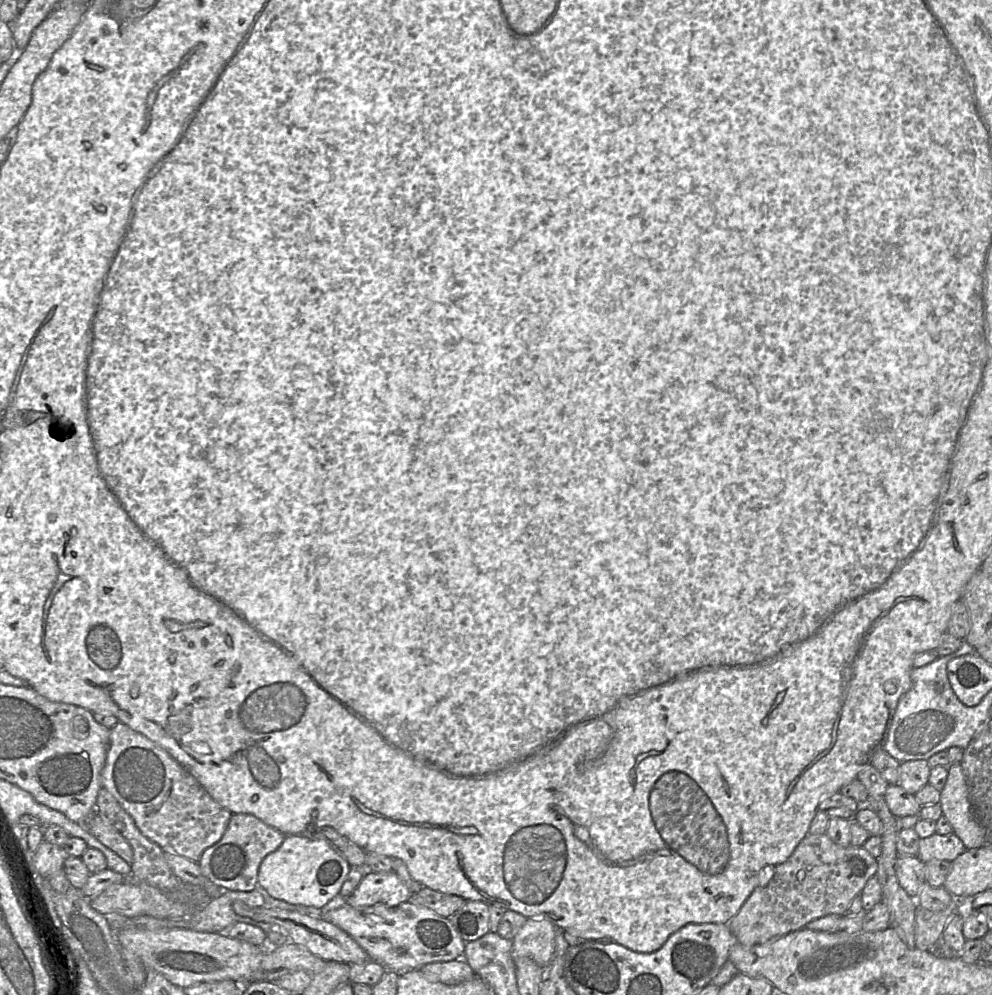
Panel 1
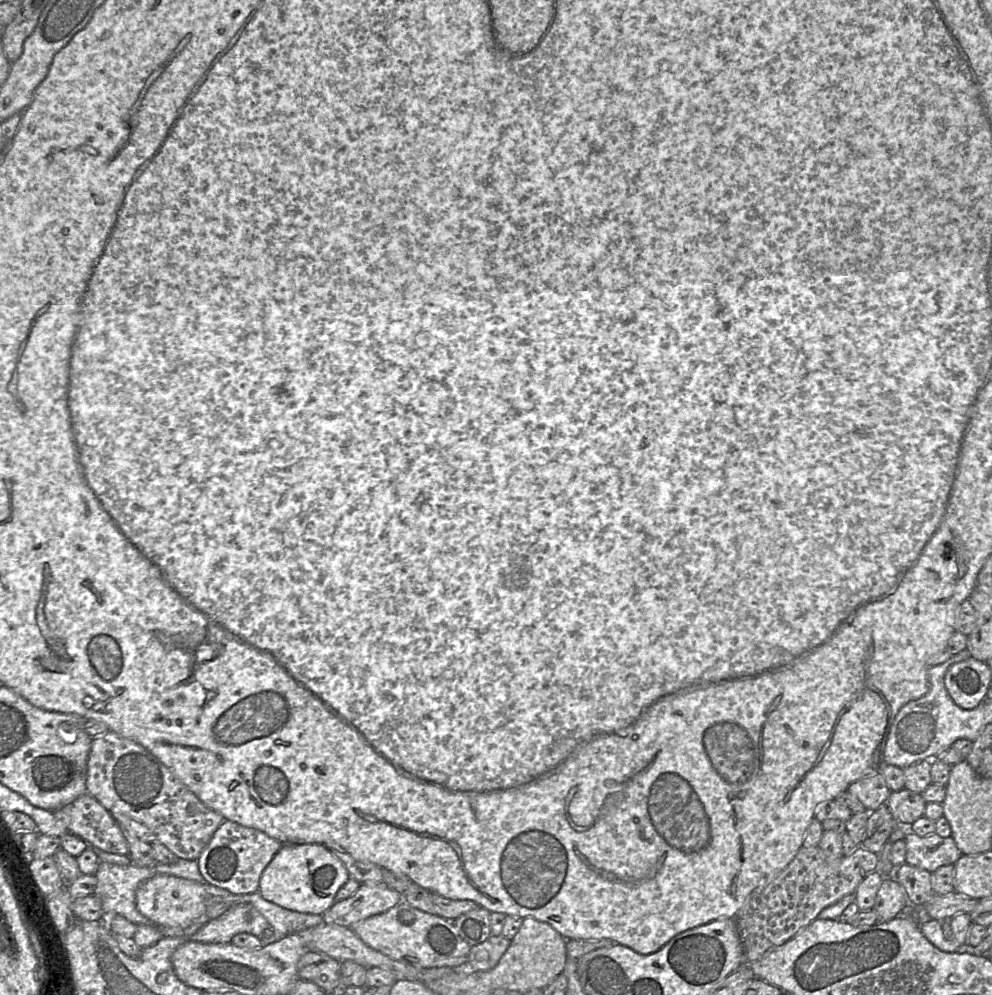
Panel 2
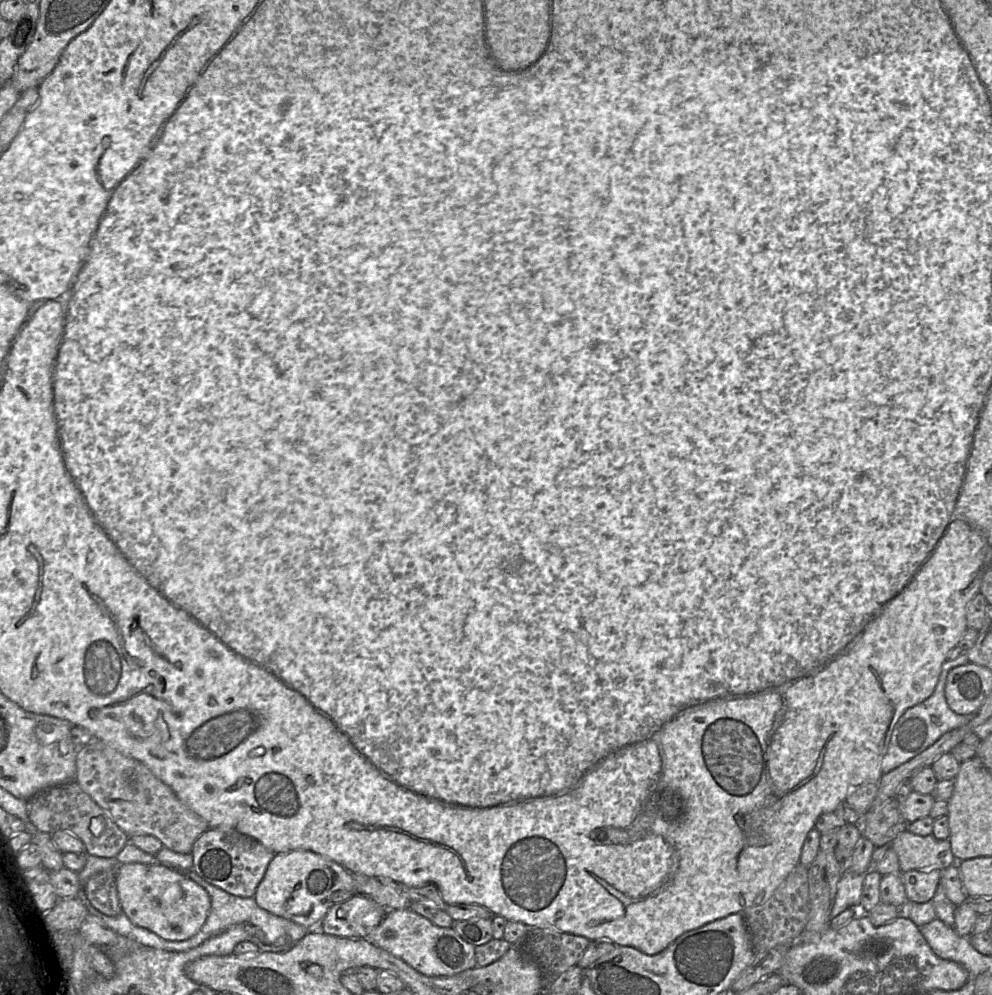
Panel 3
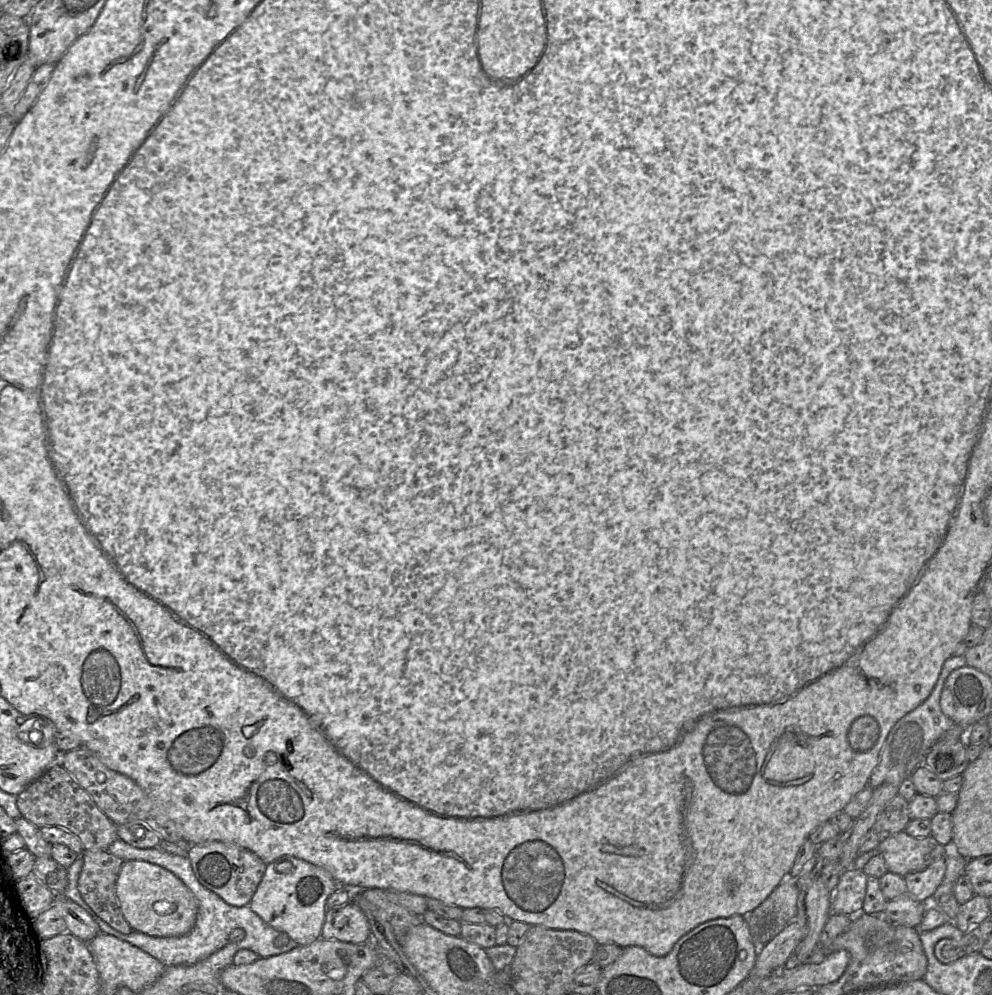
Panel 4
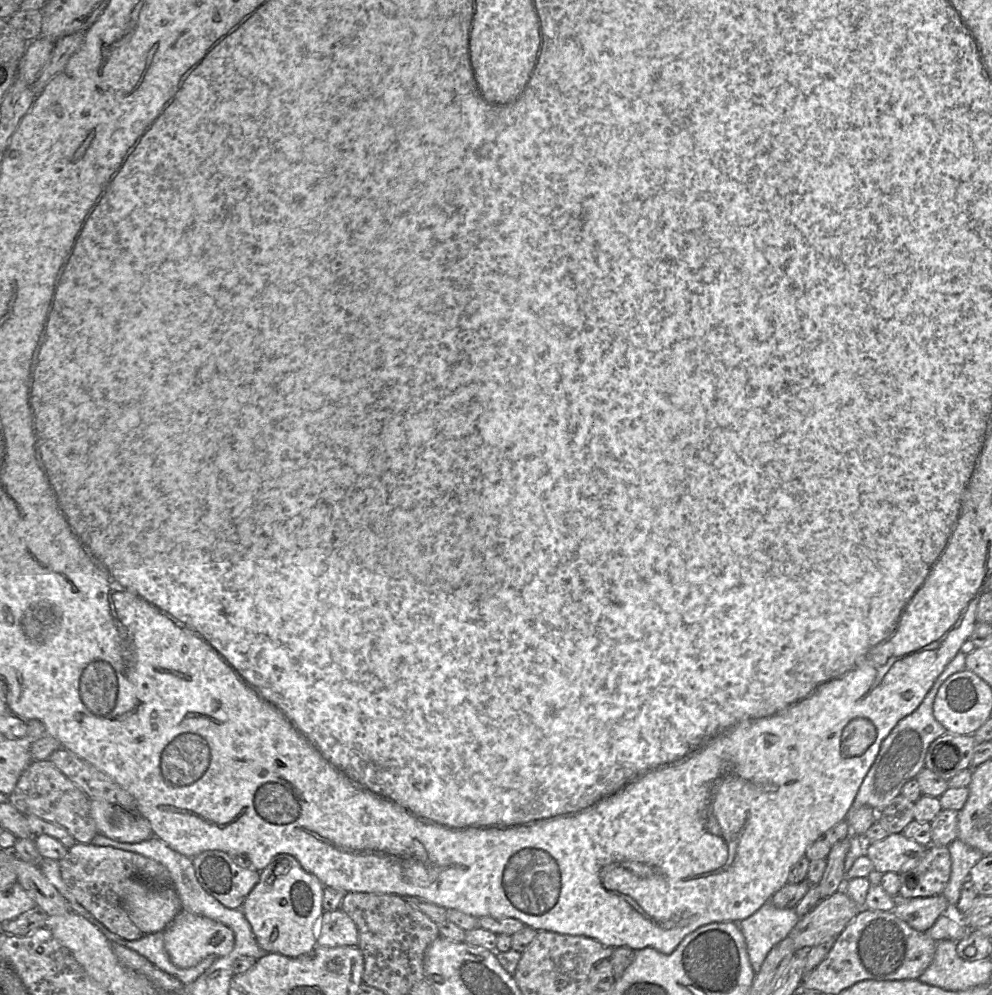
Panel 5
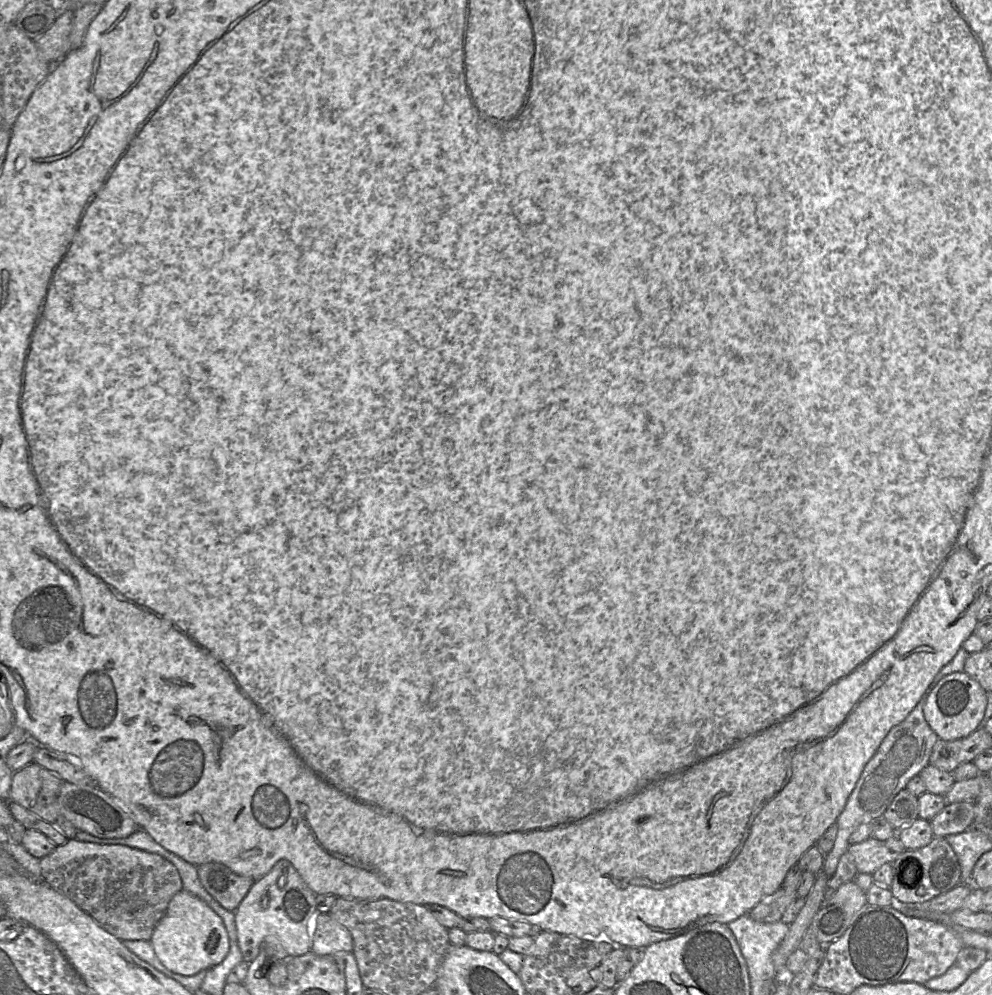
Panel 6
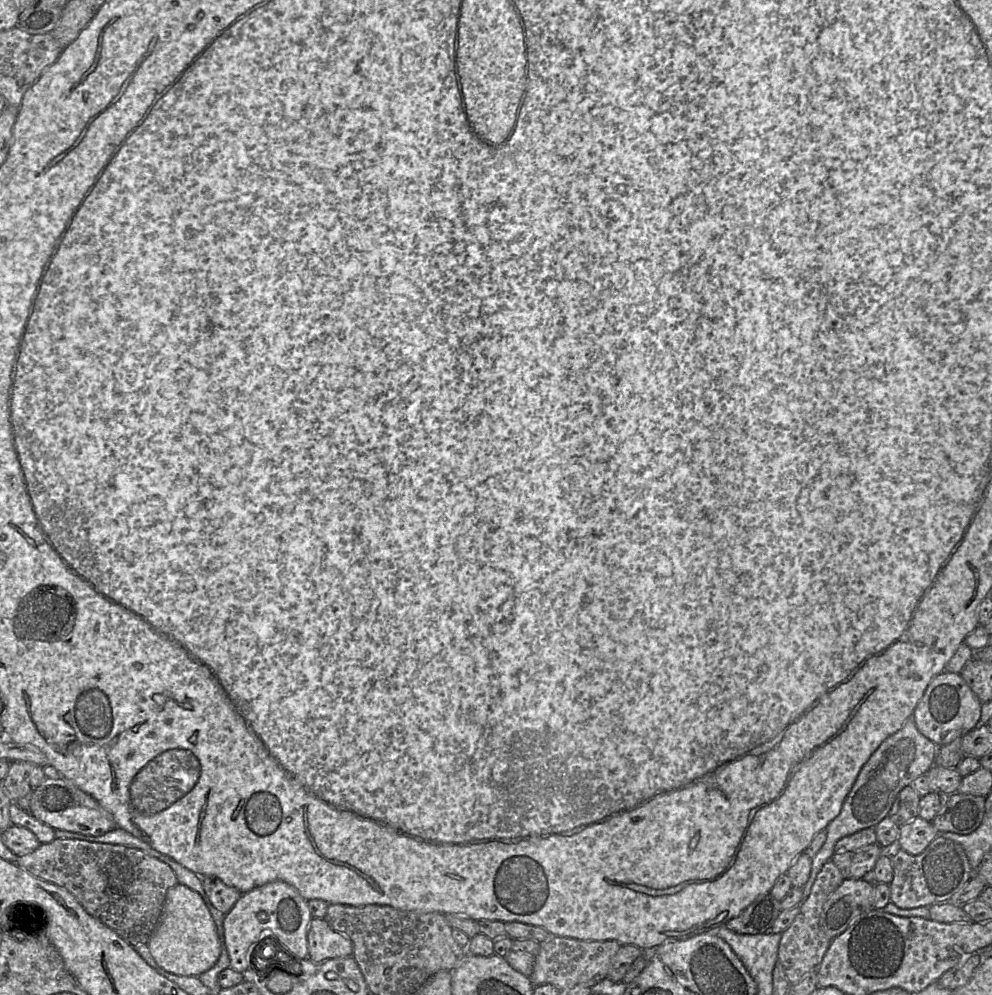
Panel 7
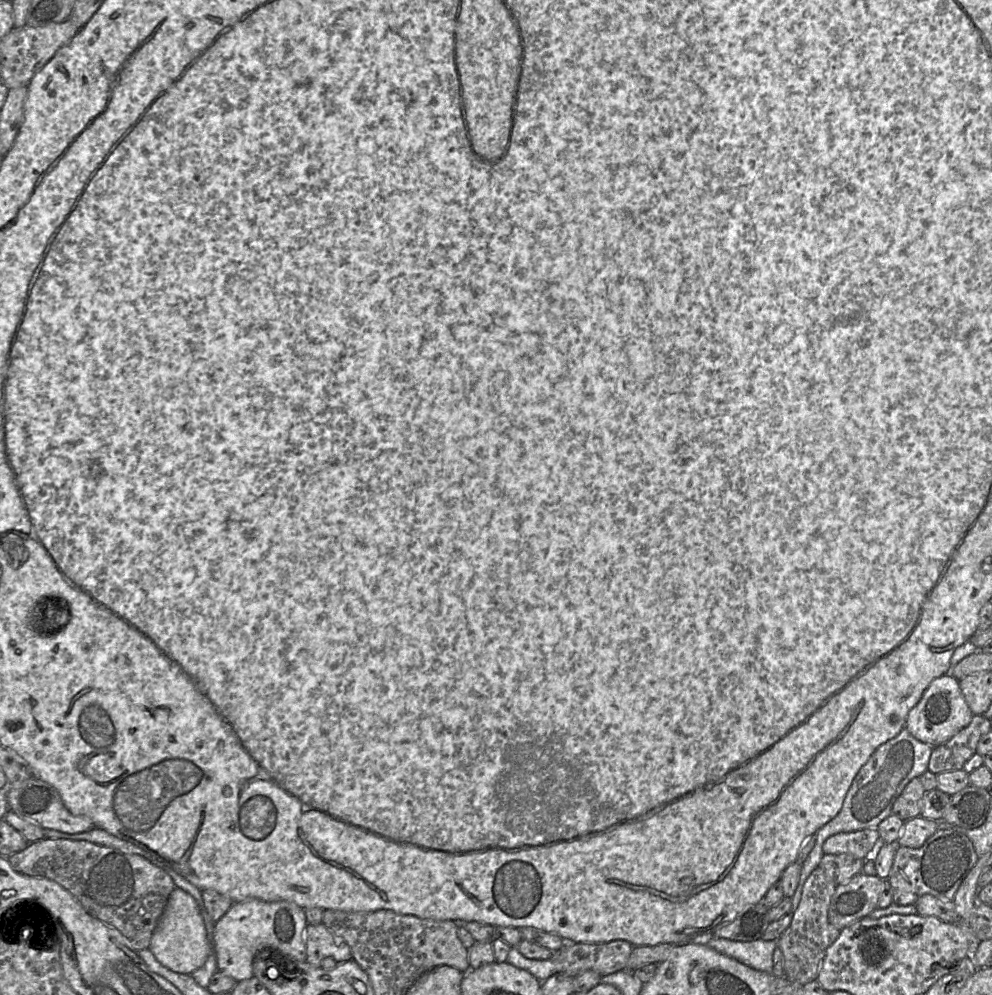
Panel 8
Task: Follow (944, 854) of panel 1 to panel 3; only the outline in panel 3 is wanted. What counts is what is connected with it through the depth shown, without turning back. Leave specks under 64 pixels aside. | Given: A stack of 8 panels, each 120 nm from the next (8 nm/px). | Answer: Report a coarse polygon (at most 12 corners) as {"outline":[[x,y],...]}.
{"outline":[[905,830],[891,842],[901,873],[958,862],[950,841]]}

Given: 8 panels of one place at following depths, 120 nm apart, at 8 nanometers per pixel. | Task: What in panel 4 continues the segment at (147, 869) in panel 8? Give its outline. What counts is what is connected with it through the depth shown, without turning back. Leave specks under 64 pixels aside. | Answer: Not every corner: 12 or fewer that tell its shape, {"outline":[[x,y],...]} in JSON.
{"outline":[[85,850],[78,890],[113,929],[133,929],[116,896],[125,861]]}

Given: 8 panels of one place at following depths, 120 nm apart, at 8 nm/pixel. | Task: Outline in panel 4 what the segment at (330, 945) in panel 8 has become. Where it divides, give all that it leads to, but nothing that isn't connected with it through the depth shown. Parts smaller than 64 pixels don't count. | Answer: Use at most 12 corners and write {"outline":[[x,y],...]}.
{"outline":[[354,903],[326,910],[321,937],[366,943],[370,926]]}

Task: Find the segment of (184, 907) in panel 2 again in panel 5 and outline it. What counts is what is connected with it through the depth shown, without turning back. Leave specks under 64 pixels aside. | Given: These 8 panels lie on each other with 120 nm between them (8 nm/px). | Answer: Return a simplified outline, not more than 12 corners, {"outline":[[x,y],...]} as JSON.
{"outline":[[137,878],[121,904],[143,935],[164,931],[183,910],[172,886]]}

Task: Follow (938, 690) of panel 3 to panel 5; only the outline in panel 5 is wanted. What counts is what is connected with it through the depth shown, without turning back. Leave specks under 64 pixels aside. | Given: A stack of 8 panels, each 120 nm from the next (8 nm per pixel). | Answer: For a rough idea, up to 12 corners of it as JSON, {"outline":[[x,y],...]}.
{"outline":[[958,652],[914,712],[883,740],[850,810],[877,813],[925,766],[948,733],[933,715],[942,683],[964,670]]}

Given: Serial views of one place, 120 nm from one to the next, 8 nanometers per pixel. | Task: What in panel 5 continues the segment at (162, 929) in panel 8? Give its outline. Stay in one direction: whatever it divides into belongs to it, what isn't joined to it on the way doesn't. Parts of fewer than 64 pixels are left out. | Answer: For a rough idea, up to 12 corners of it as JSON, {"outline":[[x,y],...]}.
{"outline":[[182,910],[164,946],[178,968],[234,948],[234,932]]}

